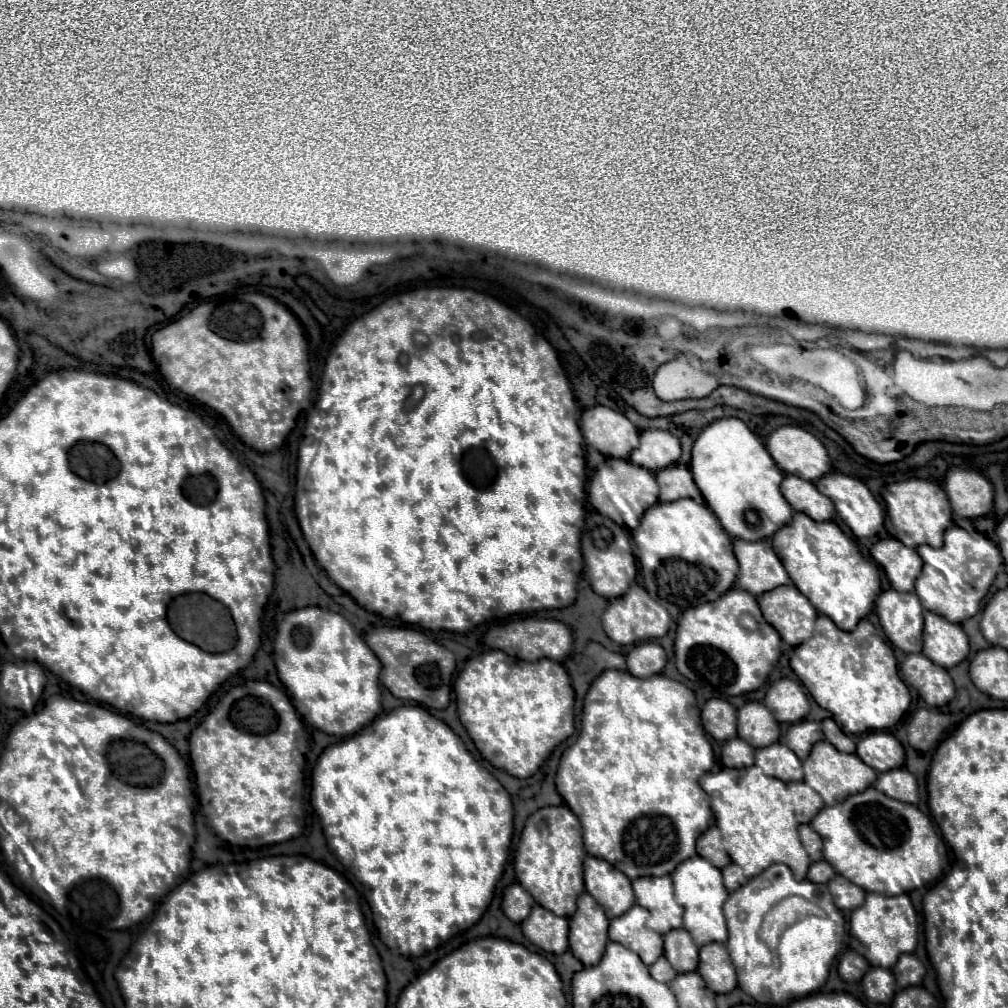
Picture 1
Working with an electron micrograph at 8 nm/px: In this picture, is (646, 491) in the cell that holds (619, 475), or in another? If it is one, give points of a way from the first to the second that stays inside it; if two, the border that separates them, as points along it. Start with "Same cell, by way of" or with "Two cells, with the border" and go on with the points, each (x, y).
Same cell, by way of (643, 481)

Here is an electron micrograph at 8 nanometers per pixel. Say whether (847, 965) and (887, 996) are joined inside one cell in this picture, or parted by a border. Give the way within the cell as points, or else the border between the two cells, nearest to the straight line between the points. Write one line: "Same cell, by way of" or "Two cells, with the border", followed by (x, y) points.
Two cells, with the border (860, 982), (864, 978), (864, 975), (868, 973), (870, 967)

